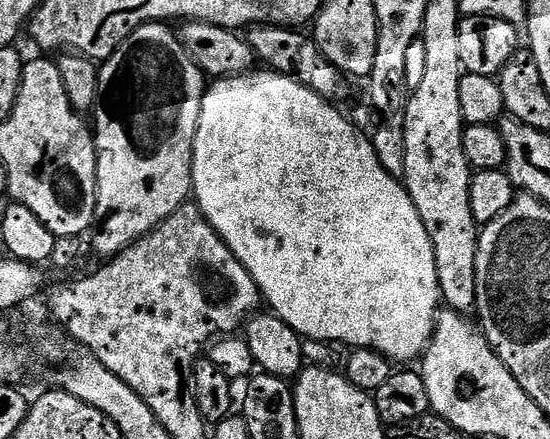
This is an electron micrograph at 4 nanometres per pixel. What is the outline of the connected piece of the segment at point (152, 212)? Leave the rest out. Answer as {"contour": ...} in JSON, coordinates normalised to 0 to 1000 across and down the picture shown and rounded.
{"contour":[[[296,50],[264,52],[249,71],[236,75],[236,84],[229,84],[229,93],[222,93],[222,103],[215,103],[209,121],[198,134],[187,137],[182,153],[178,221],[175,223],[175,241],[164,255],[165,269],[175,269],[175,289],[171,280],[175,474],[171,476],[171,503],[164,519],[164,538],[167,535],[169,567],[184,581],[184,592],[189,595],[202,590],[205,581],[222,579],[227,563],[238,563],[242,554],[249,554],[253,544],[260,544],[262,538],[273,533],[287,510],[302,503],[302,494],[309,494],[327,469],[344,460],[349,444],[349,333],[353,330],[353,312],[360,303],[360,267],[367,257],[375,173],[365,162],[364,150],[338,121],[338,112],[327,98],[325,77],[318,68],[311,71],[305,62],[311,59],[300,57]]]}

